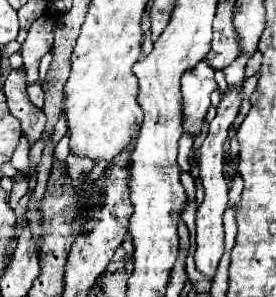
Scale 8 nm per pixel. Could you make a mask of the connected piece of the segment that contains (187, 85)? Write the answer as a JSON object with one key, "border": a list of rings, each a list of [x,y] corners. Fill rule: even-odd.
{"border":[[[200,61],[196,69],[184,73],[182,77],[182,97],[184,97],[184,131],[194,139],[202,133],[202,121],[210,109],[210,93],[216,91],[214,71],[206,61]]]}

